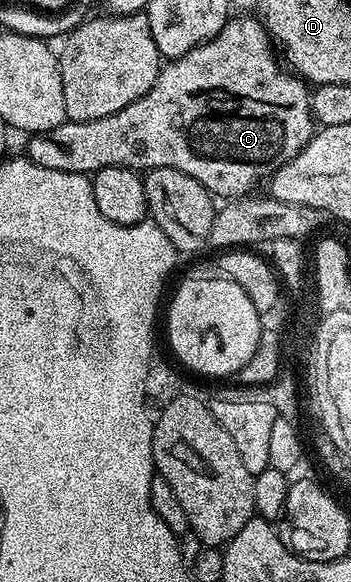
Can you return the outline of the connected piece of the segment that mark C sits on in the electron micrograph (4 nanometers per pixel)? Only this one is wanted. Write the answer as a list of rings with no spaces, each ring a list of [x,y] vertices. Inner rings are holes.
[[[251,17],[228,18],[217,37],[194,47],[180,59],[172,59],[160,66],[153,89],[137,101],[125,105],[125,109],[109,117],[76,123],[68,121],[57,125],[57,129],[52,131],[32,134],[28,138],[31,140],[27,143],[26,158],[37,165],[45,165],[45,169],[61,169],[82,175],[106,167],[129,167],[140,173],[155,167],[168,167],[189,173],[189,177],[196,179],[206,191],[220,200],[234,201],[250,196],[254,192],[251,190],[262,179],[263,182],[270,180],[277,169],[293,161],[293,157],[305,149],[317,130],[317,124],[311,110],[308,84],[277,58],[266,26],[258,18],[247,18]]]

